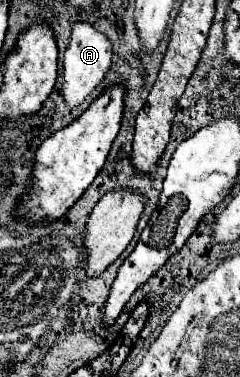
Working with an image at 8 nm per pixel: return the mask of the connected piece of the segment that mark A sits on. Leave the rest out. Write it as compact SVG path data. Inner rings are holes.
M76 23L62 63L64 63L64 83L62 83L64 101L68 107L78 107L106 77L112 65L112 45L106 39L106 35L96 31L90 23Z

